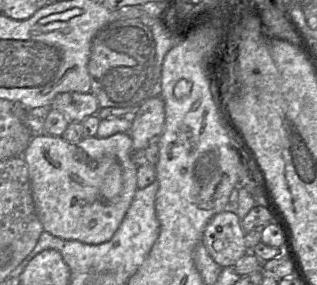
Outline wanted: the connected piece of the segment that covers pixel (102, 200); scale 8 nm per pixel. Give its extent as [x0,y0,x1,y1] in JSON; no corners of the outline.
[23,133,137,244]

